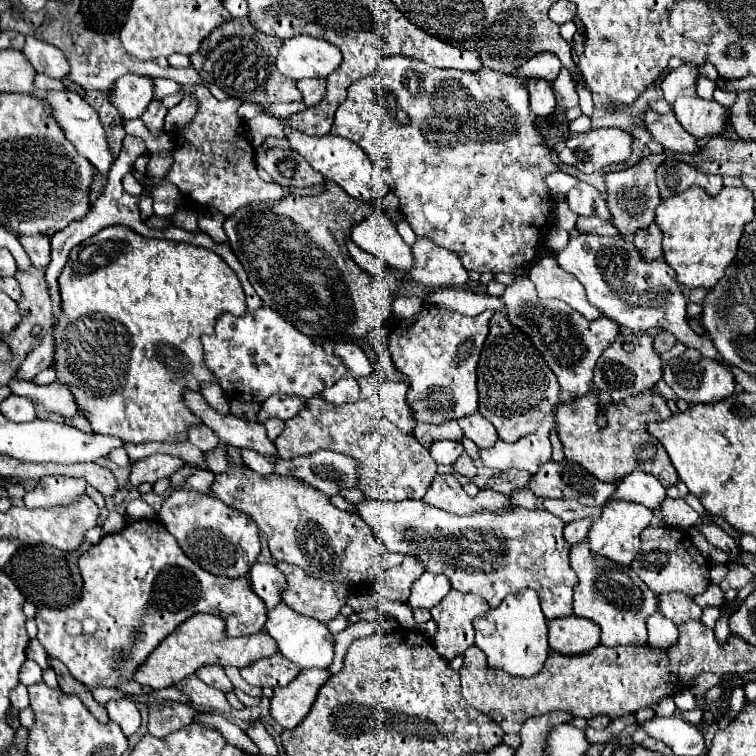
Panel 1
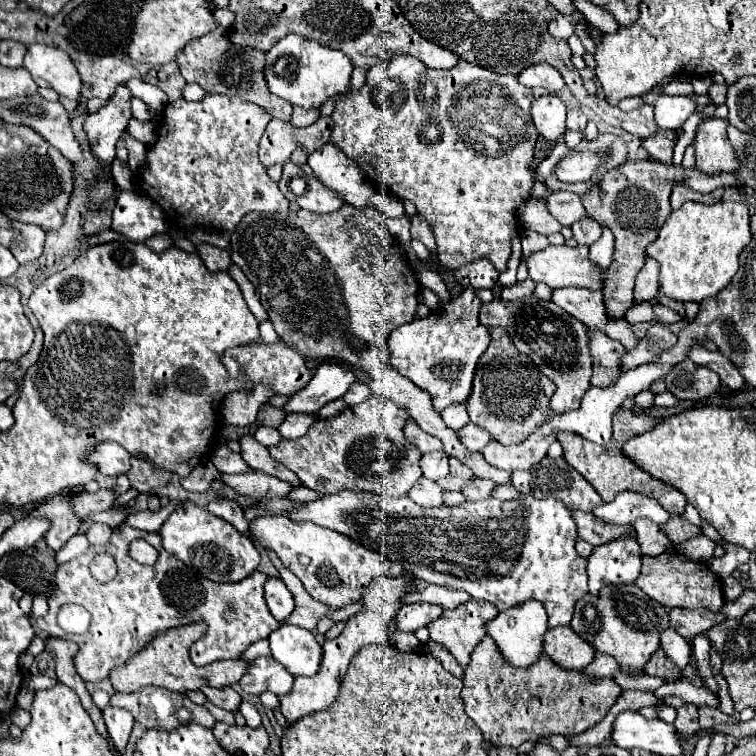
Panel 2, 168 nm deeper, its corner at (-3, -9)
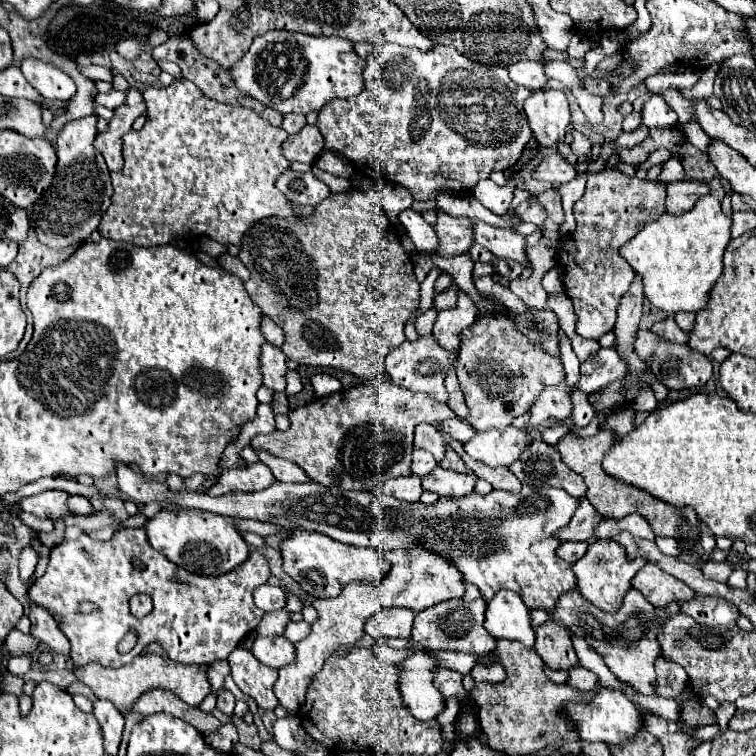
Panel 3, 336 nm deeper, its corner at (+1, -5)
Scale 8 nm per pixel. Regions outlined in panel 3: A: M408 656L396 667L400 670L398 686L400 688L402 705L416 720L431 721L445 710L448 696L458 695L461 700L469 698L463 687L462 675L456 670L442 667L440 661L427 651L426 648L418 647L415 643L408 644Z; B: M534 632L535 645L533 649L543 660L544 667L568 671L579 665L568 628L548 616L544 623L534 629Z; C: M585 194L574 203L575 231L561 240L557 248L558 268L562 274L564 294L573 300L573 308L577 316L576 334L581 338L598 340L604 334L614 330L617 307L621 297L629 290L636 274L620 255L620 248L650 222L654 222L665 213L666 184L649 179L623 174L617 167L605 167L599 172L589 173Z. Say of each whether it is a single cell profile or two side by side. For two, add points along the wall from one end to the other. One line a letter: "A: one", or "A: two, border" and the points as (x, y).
A: two, border (441, 666), (434, 673), (433, 683), (447, 696)
B: one
C: one

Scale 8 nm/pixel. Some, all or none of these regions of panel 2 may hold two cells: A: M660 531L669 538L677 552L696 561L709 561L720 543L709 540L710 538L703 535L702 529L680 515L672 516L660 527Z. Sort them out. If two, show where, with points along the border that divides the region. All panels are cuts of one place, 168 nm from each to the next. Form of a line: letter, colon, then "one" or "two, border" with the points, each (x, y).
A: two, border (702, 535), (685, 539), (674, 547)

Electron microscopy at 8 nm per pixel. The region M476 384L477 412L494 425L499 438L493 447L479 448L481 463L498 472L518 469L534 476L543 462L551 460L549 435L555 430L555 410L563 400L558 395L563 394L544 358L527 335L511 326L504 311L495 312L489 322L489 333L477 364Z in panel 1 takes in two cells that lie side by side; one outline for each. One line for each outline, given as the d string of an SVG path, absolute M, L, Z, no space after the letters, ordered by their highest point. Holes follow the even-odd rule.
M504 311L495 312L489 322L486 336L477 364L477 412L490 421L498 438L507 443L534 433L542 420L555 412L563 397L556 375L546 366L536 347L527 335L511 326Z
M552 412L542 420L537 431L518 439L515 443L507 443L499 438L493 447L479 448L479 459L484 466L498 472L518 469L534 476L543 462L551 460L549 435L555 427L555 412Z

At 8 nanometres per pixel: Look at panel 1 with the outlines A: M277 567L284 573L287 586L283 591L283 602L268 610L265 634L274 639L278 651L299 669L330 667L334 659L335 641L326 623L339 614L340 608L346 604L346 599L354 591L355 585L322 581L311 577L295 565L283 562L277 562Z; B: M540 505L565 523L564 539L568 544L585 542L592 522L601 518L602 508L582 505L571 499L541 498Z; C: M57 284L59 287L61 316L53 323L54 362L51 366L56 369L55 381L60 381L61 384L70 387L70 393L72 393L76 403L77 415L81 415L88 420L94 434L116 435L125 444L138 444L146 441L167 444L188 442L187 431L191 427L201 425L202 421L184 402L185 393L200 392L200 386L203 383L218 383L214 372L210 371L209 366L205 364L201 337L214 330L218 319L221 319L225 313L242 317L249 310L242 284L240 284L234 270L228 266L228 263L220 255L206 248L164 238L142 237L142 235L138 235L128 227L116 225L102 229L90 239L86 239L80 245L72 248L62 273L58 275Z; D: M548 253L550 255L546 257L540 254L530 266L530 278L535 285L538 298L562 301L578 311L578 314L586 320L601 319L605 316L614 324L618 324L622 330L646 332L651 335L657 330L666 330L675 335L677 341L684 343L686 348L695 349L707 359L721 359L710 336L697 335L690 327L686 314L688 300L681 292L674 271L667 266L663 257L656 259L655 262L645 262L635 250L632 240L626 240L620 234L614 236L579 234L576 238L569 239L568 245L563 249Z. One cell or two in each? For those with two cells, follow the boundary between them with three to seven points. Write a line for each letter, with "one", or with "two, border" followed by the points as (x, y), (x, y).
A: two, border (283, 602), (285, 601), (300, 614), (316, 618), (325, 624)
B: two, border (591, 522), (587, 518), (579, 518), (565, 524)
C: one
D: two, border (554, 253), (554, 261), (583, 286), (587, 298), (599, 307), (605, 315)

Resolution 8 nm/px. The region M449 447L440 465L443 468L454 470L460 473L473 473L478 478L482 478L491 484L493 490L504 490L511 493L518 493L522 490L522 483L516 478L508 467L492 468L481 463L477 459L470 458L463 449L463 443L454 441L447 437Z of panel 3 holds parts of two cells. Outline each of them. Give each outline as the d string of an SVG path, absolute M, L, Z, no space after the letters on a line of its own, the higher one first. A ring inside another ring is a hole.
M447 437L447 439L453 450L461 456L461 459L465 462L467 468L470 468L472 473L477 476L477 479L482 478L482 480L491 484L493 490L504 490L511 493L518 493L522 490L521 481L508 470L508 467L489 467L487 464L481 463L477 459L470 458L463 449L463 443L454 441L454 439L450 437Z
M449 445L445 451L445 456L440 463L443 468L454 470L460 473L472 473L470 468L467 468L465 462L463 462L461 459L461 456L459 456L459 454L453 450L452 446Z

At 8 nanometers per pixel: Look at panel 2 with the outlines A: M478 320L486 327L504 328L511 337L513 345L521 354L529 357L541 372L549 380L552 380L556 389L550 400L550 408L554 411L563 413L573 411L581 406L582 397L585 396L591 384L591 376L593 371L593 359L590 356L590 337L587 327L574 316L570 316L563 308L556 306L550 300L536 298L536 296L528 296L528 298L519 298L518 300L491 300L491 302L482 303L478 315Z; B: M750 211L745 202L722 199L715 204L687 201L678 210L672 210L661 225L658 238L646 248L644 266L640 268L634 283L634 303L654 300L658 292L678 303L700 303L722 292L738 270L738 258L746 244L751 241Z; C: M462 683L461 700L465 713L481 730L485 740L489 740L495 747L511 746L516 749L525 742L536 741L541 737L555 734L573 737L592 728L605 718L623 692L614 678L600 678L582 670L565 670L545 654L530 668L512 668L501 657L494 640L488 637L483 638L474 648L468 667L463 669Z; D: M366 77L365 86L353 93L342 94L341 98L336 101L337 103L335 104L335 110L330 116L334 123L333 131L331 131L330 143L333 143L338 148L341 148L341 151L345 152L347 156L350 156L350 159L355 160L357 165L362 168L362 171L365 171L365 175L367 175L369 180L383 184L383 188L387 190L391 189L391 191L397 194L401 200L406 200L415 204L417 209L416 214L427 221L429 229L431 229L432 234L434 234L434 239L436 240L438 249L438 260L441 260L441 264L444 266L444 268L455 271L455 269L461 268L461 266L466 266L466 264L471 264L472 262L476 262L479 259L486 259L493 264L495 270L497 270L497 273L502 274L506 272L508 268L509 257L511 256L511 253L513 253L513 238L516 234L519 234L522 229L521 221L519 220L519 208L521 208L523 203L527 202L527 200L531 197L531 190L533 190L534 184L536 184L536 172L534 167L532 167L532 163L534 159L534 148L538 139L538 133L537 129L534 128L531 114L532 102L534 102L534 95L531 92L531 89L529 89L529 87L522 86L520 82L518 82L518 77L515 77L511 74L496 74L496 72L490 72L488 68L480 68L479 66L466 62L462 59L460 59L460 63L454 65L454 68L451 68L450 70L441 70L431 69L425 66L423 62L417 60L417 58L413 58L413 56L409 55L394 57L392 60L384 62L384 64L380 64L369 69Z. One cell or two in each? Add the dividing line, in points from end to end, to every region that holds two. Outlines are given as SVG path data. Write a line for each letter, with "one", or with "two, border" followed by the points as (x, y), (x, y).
A: one
B: two, border (646, 257), (653, 258), (659, 267), (660, 290)
C: one
D: one

